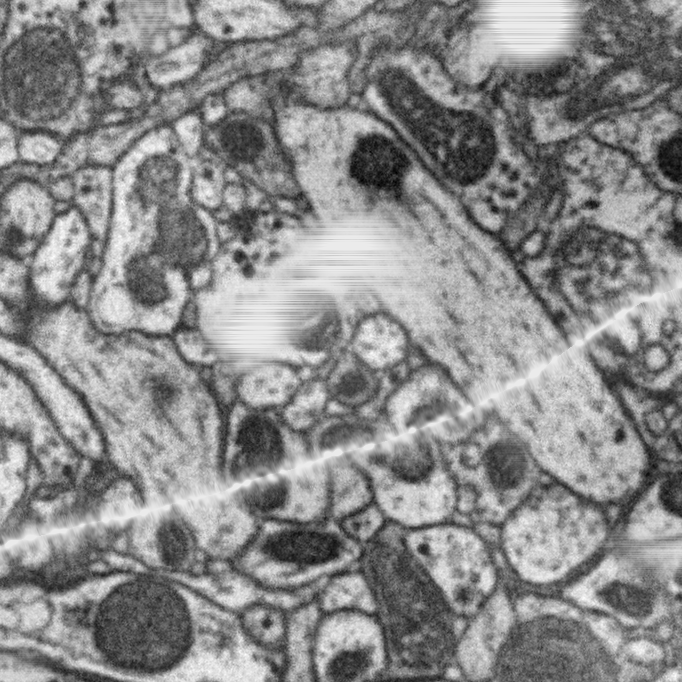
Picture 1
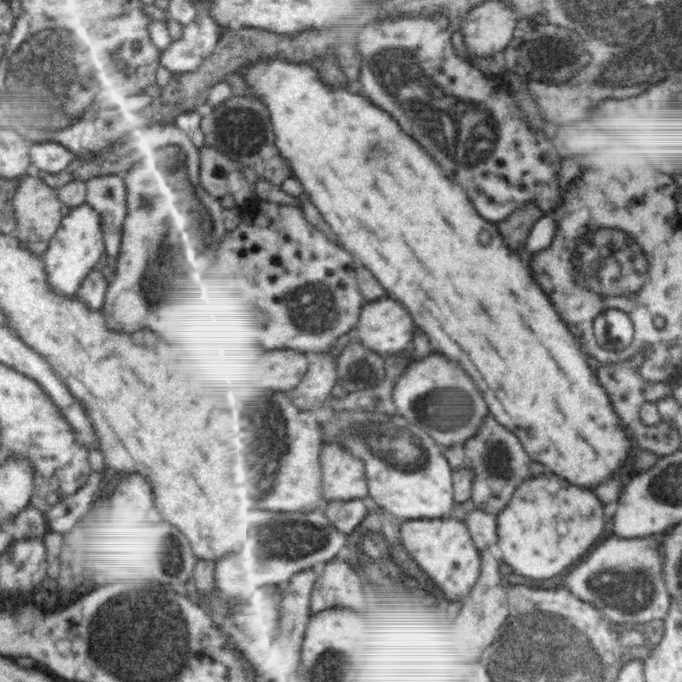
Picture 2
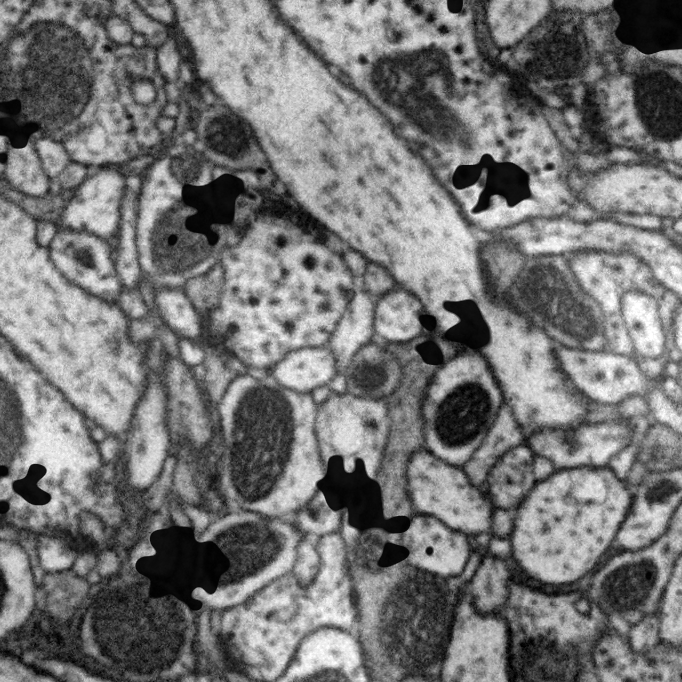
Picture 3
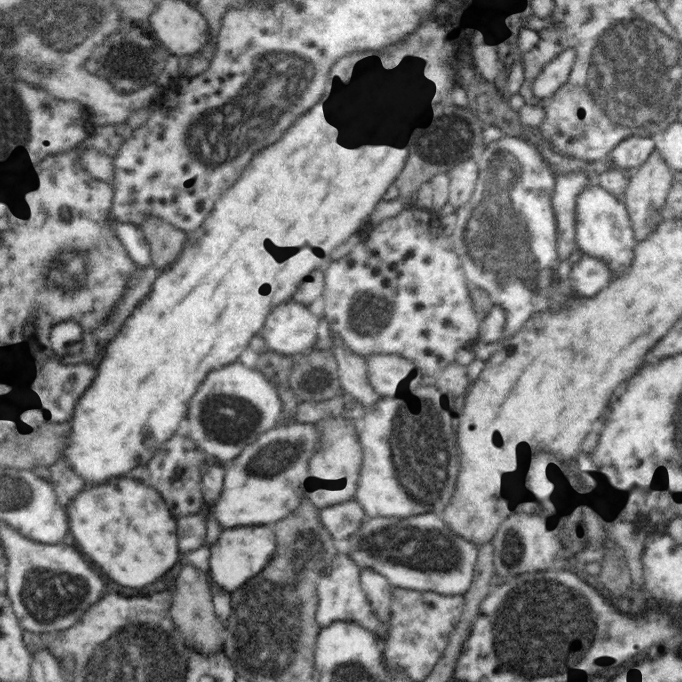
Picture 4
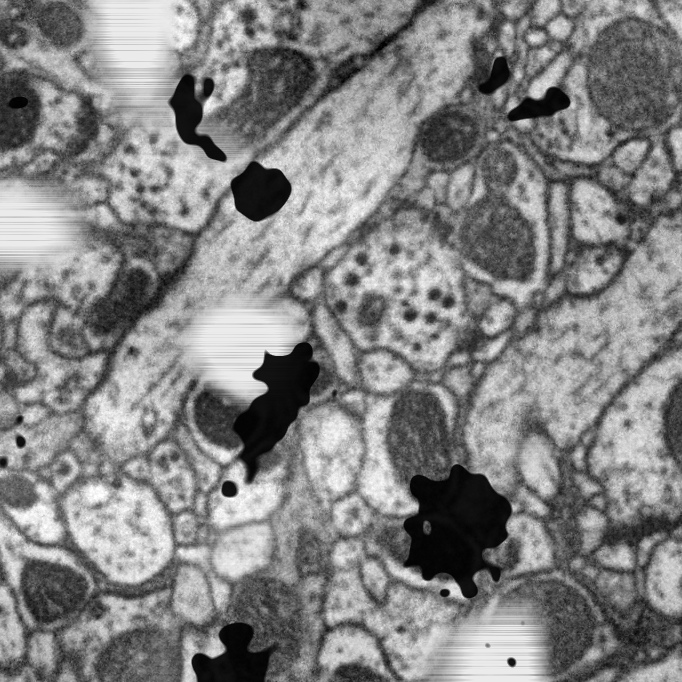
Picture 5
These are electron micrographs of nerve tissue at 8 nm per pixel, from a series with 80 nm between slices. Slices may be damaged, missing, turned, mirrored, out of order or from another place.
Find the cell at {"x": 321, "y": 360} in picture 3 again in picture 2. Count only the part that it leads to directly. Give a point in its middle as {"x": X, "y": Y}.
{"x": 279, "y": 370}

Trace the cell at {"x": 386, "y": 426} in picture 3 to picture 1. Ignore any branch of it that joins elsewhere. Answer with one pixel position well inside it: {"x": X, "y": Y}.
{"x": 351, "y": 491}

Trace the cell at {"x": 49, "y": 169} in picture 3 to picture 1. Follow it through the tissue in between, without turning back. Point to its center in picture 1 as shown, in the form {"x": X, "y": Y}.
{"x": 40, "y": 149}

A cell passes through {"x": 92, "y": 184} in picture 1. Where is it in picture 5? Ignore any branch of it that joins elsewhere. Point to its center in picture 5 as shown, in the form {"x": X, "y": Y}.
{"x": 557, "y": 204}

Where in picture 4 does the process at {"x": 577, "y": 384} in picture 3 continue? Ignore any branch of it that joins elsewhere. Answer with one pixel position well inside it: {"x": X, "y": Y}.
{"x": 58, "y": 387}

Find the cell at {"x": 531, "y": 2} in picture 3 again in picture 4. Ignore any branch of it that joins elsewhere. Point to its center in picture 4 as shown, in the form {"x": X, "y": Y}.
{"x": 179, "y": 27}

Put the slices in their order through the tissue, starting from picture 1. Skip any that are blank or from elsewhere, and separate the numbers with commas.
1, 2, 4, 5, 3

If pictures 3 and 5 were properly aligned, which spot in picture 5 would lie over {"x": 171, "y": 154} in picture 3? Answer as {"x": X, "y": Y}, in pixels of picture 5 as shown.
{"x": 510, "y": 154}

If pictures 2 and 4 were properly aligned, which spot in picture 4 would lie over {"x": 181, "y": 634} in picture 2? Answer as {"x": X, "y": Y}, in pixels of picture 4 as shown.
{"x": 503, "y": 625}

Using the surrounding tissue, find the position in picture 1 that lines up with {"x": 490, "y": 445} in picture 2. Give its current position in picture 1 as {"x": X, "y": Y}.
{"x": 500, "y": 451}

